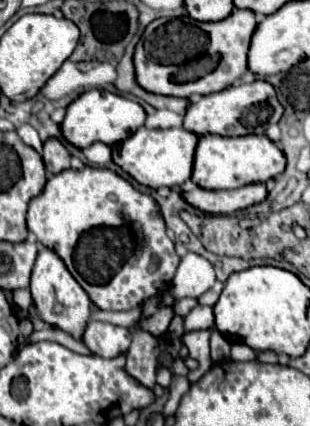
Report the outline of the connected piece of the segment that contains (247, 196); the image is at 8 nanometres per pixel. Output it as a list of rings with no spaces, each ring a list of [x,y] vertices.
[[[252,183],[244,185],[232,191],[208,191],[208,189],[192,189],[182,193],[184,201],[190,203],[192,207],[204,211],[204,213],[214,213],[214,215],[228,215],[240,209],[246,209],[250,205],[256,205],[266,199],[266,187],[264,183]]]

